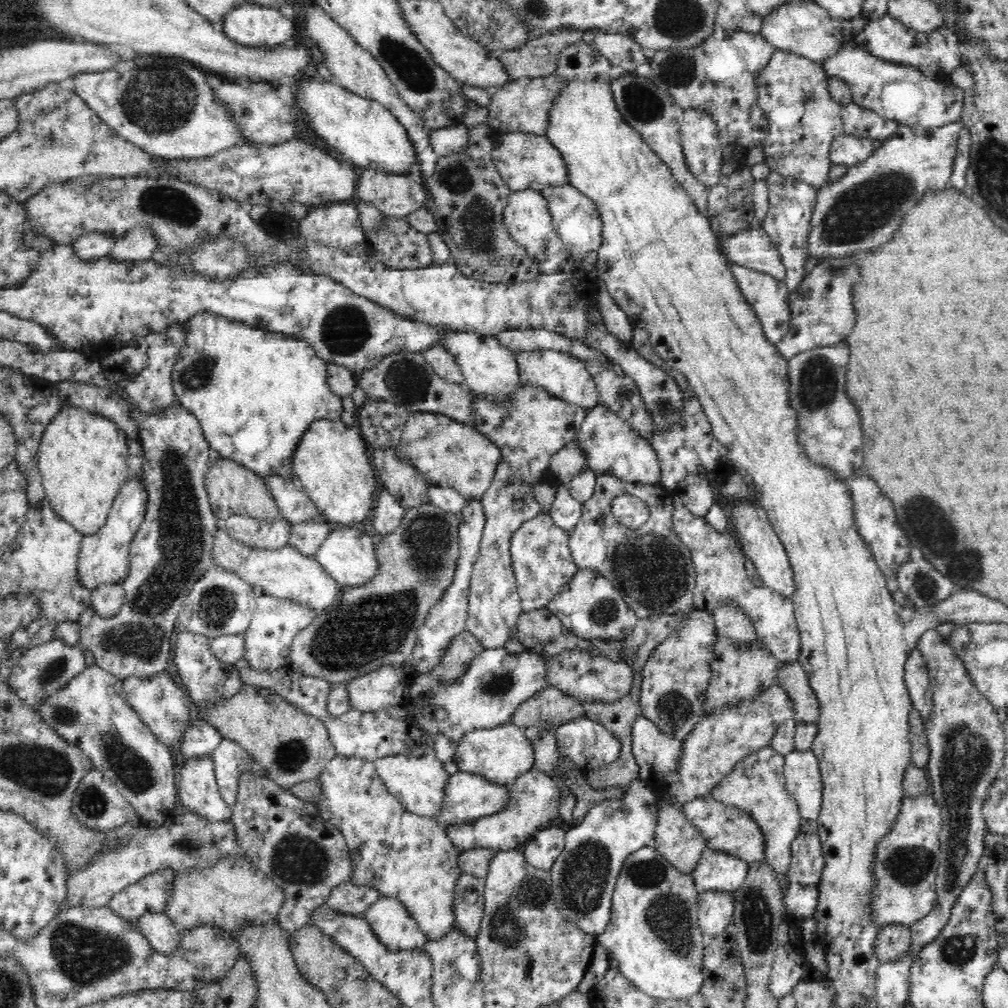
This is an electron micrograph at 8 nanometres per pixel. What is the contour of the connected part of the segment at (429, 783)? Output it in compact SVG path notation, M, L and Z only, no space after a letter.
M422 746L422 748L416 748L416 750L409 753L385 756L375 761L375 768L382 783L386 786L388 792L390 792L390 795L393 795L405 810L418 816L435 817L435 813L438 812L440 806L442 806L443 792L450 776L445 772L444 763L436 756L435 748Z

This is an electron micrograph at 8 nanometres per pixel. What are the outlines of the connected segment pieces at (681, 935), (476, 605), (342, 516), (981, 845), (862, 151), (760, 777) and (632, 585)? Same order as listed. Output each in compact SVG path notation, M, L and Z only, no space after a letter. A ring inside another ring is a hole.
M653 845L640 848L637 852L634 852L626 858L626 862L622 867L619 874L618 882L616 884L617 891L613 896L613 908L612 919L608 924L606 930L599 934L597 942L607 948L607 951L611 955L613 963L622 971L622 974L640 991L646 993L646 996L667 1003L689 1003L694 999L694 996L698 996L704 987L706 986L705 977L705 948L704 942L702 942L702 929L699 927L697 920L698 914L698 900L697 896L699 892L695 889L693 883L693 876L691 873L680 872L677 868L674 868L669 860L666 860L664 856L658 853Z
M502 462L498 464L492 486L482 495L480 501L485 512L485 527L471 576L466 628L482 639L484 647L500 648L508 642L510 630L516 627L523 612L512 562L511 544L514 532L527 520L538 516L540 509L533 499L532 487L515 479L512 471Z
M326 417L311 420L306 432L295 444L290 460L290 469L296 481L307 492L317 509L328 515L330 522L342 523L345 526L356 524L362 522L373 508L372 493L376 488L373 475L376 471L372 468L372 460L366 453L366 442L356 424L348 426L342 419L332 420Z
M938 628L922 633L917 650L927 660L936 705L934 722L926 723L932 749L928 771L942 816L939 828L941 859L935 874L934 906L921 920L910 925L911 947L920 950L941 935L952 919L962 892L980 869L988 832L982 802L990 784L1003 770L1005 734L995 706L977 689L967 668L954 656Z
M844 132L834 137L831 144L830 158L832 164L851 167L866 160L875 149L877 142L873 139L857 137Z
M772 745L758 749L739 760L732 772L714 784L711 796L724 805L738 808L750 816L760 827L764 840L764 859L779 875L787 876L792 868L792 848L801 832L802 816L796 800L786 789L786 755L779 753Z
M597 474L592 498L583 503L582 516L569 533L569 547L578 570L600 573L617 585L638 618L674 615L694 606L696 570L690 549L674 530L674 493L659 482L630 483ZM630 494L639 499L649 513L646 524L638 530L627 529L613 513L614 500Z

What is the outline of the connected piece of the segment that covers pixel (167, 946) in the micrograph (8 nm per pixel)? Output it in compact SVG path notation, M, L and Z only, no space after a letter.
M146 912L138 918L136 927L160 952L170 952L180 932L163 912Z

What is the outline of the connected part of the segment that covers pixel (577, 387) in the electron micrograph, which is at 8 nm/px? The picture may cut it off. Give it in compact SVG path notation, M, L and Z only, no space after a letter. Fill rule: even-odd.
M515 349L511 352L515 364L518 366L517 372L520 381L538 385L552 396L585 409L592 408L599 403L599 394L594 378L584 362L576 356L566 352L541 349Z

